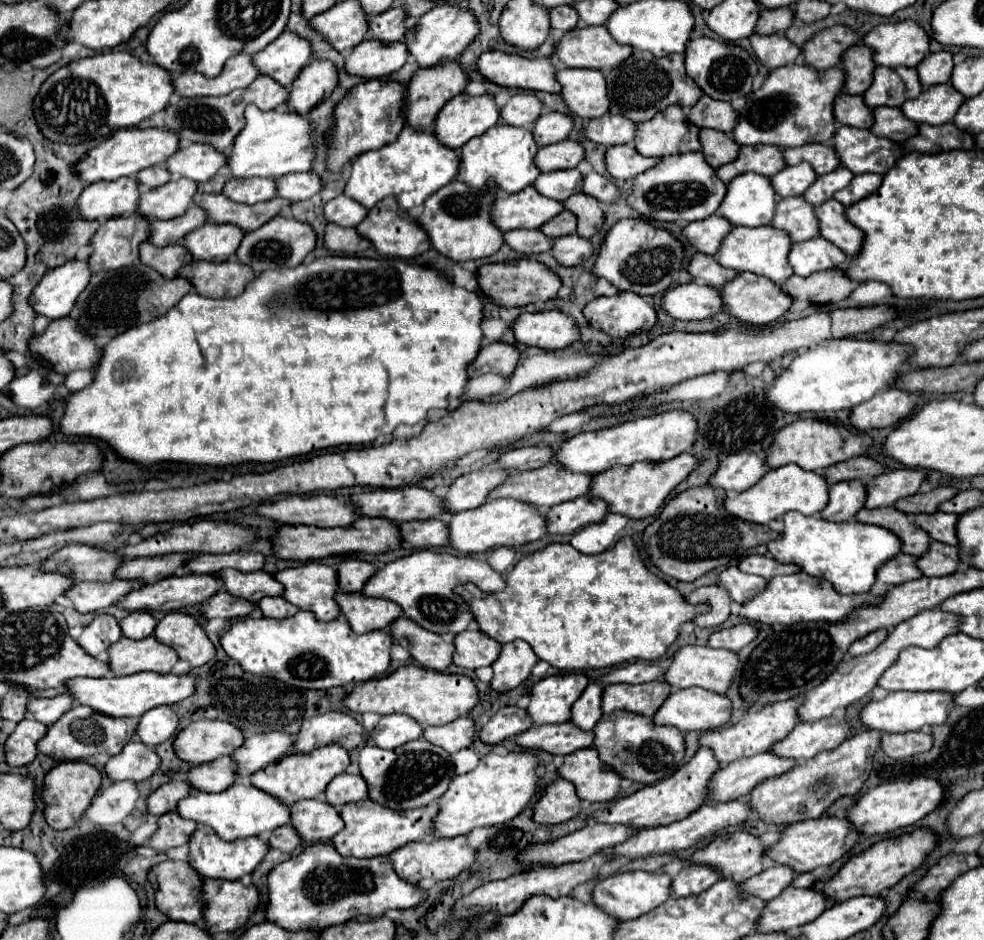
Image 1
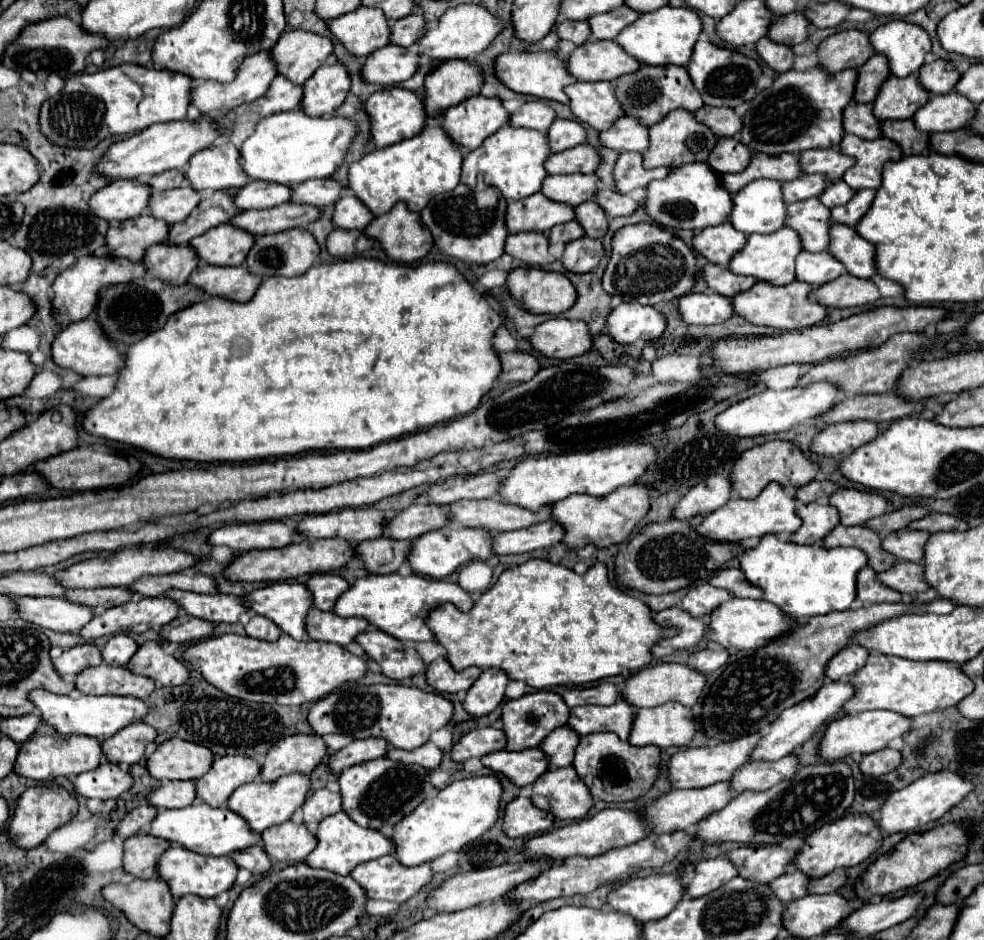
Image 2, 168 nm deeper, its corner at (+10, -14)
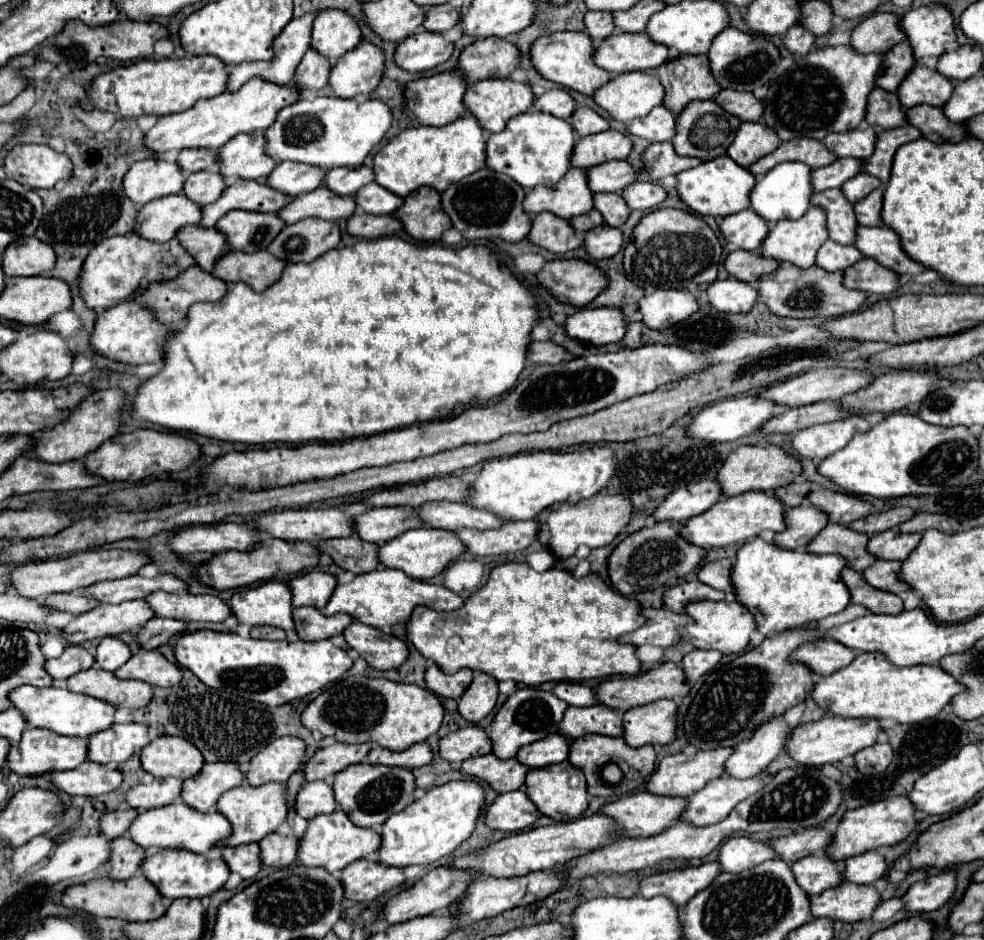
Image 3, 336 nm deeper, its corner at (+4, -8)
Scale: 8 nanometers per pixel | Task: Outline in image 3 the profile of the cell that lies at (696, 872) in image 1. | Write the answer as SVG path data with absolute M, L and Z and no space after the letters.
M732 837L724 843L718 863L722 871L740 873L744 869L752 869L764 861L776 859L776 851L766 839L752 839L752 837Z

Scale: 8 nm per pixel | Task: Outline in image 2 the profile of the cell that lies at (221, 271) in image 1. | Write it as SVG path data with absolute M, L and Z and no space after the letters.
M202 263L192 271L188 283L200 287L206 297L226 297L230 301L246 303L258 289L260 279L250 275L244 265L212 267Z

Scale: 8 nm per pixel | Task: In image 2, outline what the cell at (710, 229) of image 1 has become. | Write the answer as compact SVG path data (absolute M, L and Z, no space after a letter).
M730 223L706 227L692 237L692 249L714 265L728 267L734 251L740 251L746 243L746 235L736 231Z

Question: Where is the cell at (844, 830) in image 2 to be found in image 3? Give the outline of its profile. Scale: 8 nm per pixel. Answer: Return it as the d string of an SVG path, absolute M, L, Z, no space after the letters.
M906 795L892 797L888 801L876 801L858 809L852 809L844 815L842 823L838 825L838 831L834 833L834 841L828 847L828 857L832 859L848 859L852 855L860 855L884 845L894 845L904 841L914 829L918 827L916 809L912 809L912 803Z

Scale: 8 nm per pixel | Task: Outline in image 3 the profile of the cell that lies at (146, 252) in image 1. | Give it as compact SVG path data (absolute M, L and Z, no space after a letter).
M188 225L178 231L180 243L188 249L188 253L196 259L196 265L212 271L216 261L224 255L226 237L216 227Z

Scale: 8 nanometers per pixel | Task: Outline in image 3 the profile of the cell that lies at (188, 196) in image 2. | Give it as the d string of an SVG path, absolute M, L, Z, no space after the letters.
M200 171L200 173L188 175L182 193L200 205L208 205L208 203L214 203L224 189L226 189L226 183L220 173Z

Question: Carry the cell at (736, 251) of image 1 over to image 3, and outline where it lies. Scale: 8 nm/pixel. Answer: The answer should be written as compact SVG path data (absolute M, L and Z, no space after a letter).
M810 207L806 211L806 215L802 219L796 221L778 221L776 225L772 225L766 241L762 243L762 247L758 249L760 255L764 257L772 257L778 261L790 261L800 269L808 269L816 263L816 251L820 249L820 245L828 239L828 227L826 227L826 211L824 207Z

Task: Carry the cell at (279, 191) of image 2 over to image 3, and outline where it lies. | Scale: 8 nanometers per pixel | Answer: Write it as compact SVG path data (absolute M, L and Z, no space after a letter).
M284 161L268 175L268 185L282 193L300 195L320 187L324 173L326 169L316 169L316 165L296 165L294 161Z

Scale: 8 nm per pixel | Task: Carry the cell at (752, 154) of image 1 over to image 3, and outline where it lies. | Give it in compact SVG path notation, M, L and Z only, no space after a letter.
M802 137L802 139L796 139L796 141L784 141L776 151L762 157L760 161L756 161L748 169L756 177L760 177L760 175L768 173L774 165L784 163L784 161L802 161L802 163L810 165L812 169L818 169L818 167L834 163L836 153L832 153L830 149L824 149L822 141L808 141L806 137Z

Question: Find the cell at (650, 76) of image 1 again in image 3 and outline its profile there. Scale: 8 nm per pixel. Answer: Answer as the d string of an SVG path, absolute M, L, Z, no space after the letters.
M706 55L676 57L654 69L660 83L666 89L664 105L680 115L682 109L694 99L714 99L720 93L720 85L710 73L710 61Z

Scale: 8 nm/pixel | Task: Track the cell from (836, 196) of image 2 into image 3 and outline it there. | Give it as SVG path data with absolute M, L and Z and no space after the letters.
M860 173L860 175L852 177L850 181L846 181L844 187L842 187L842 191L848 197L848 201L858 203L868 193L872 193L872 189L878 189L878 187L882 187L882 183L878 181L878 177L872 177L868 173Z

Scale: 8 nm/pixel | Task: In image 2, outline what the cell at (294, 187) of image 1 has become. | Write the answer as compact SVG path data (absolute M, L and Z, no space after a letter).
M314 179L314 181L304 181L292 187L292 203L298 205L314 205L314 207L324 207L342 195L342 185L332 181L332 179Z

